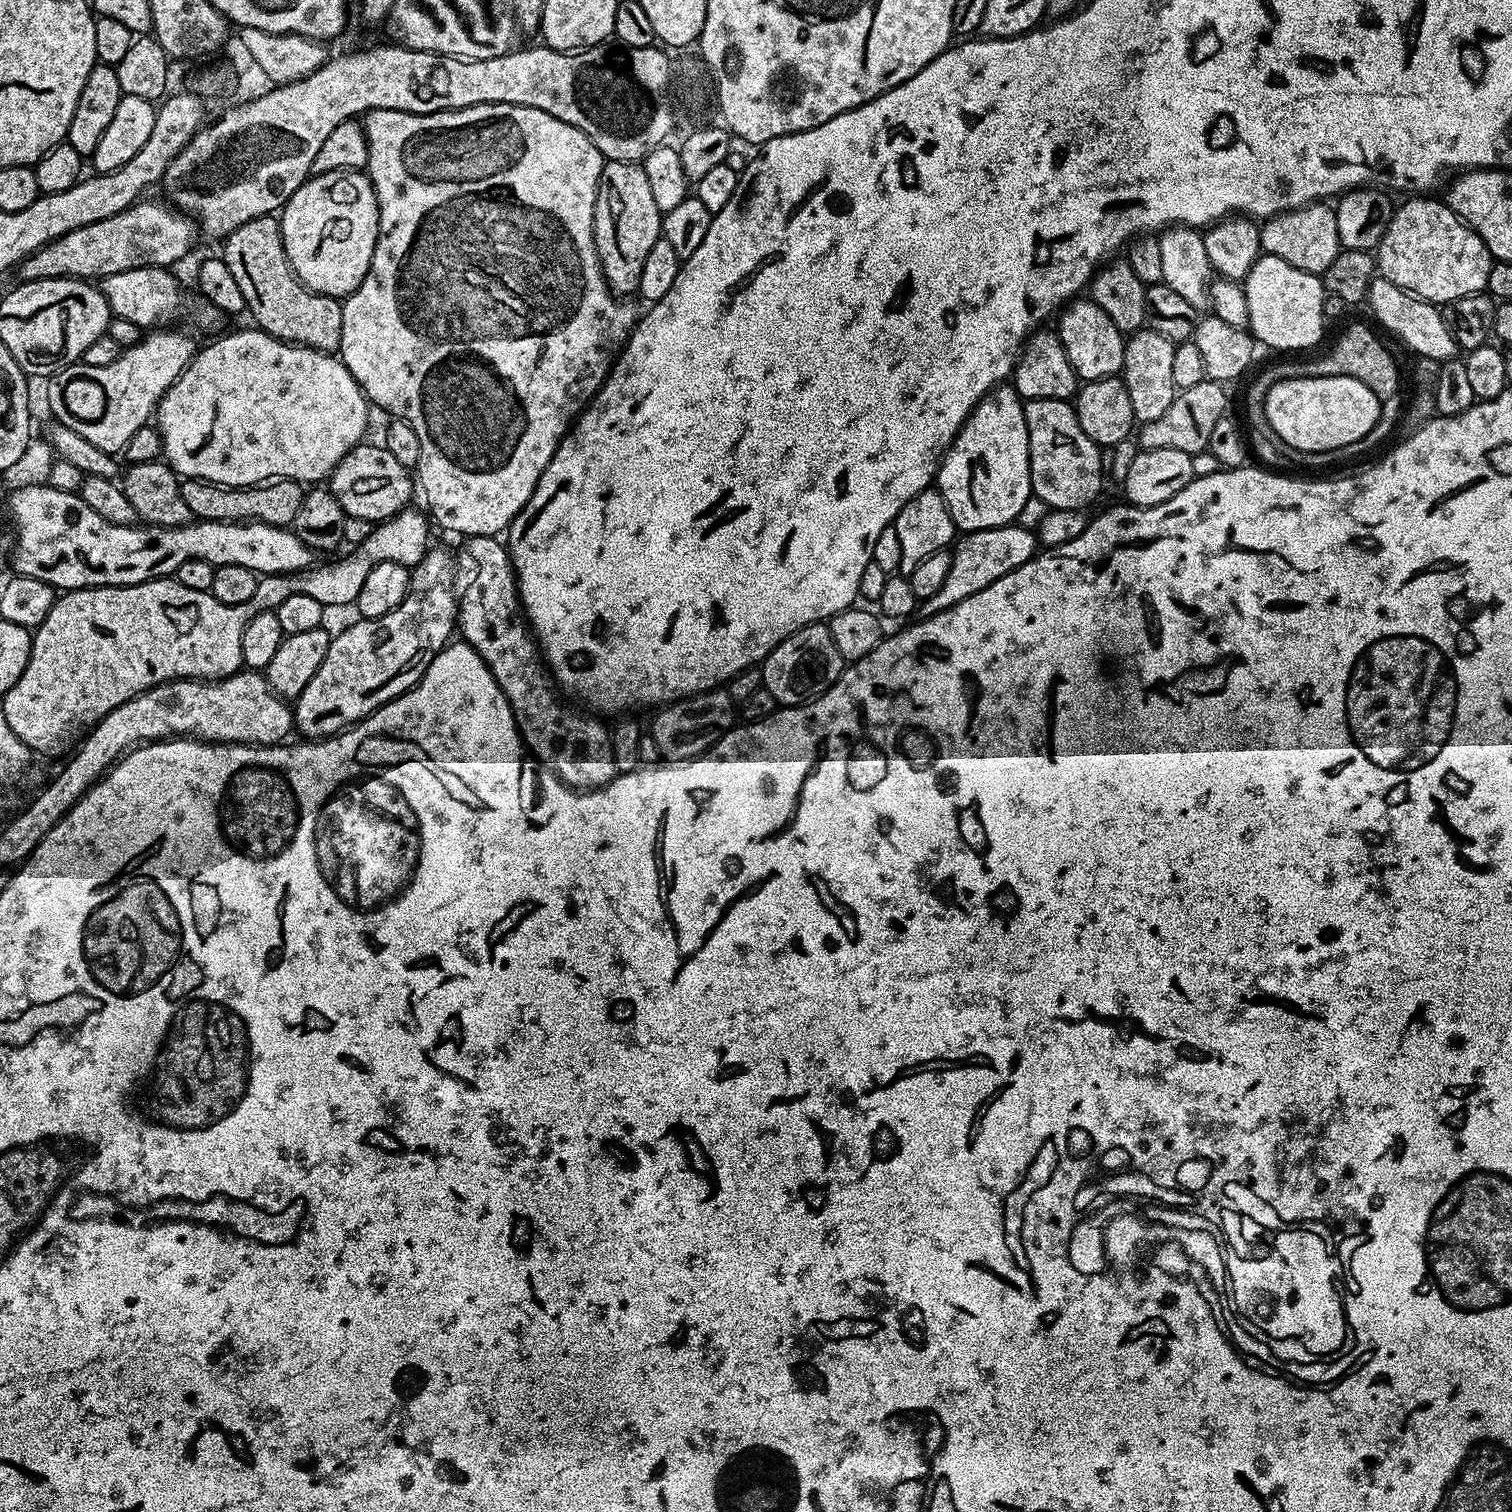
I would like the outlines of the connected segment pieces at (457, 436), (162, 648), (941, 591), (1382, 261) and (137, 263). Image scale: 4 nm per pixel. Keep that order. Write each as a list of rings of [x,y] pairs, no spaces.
[[[479,104],[469,108],[455,108],[449,112],[431,112],[430,114],[414,114],[398,110],[372,110],[363,117],[362,123],[364,137],[368,140],[366,175],[374,186],[374,194],[378,198],[378,210],[380,211],[378,242],[374,246],[374,258],[370,262],[370,270],[366,274],[366,278],[362,278],[358,287],[343,301],[342,342],[338,349],[338,355],[346,366],[346,370],[350,370],[350,374],[358,382],[358,386],[375,407],[377,404],[382,411],[389,412],[389,417],[405,420],[410,422],[410,426],[414,426],[414,434],[418,434],[418,442],[422,442],[418,488],[419,491],[420,488],[424,491],[424,500],[432,507],[430,516],[435,527],[437,529],[438,527],[445,528],[448,532],[457,532],[461,538],[470,536],[499,537],[512,523],[513,518],[526,506],[526,502],[530,502],[530,494],[534,494],[534,490],[538,486],[538,478],[542,478],[542,470],[546,470],[546,466],[554,458],[558,446],[563,442],[565,434],[570,431],[580,413],[592,403],[592,399],[604,385],[604,379],[608,377],[610,366],[615,364],[617,356],[620,355],[629,336],[632,335],[632,329],[636,327],[638,311],[636,312],[635,306],[628,301],[631,299],[617,298],[610,291],[608,283],[604,281],[604,271],[600,268],[600,255],[596,253],[596,243],[594,242],[596,187],[600,184],[600,175],[606,163],[606,157],[596,149],[594,142],[590,142],[590,138],[582,130],[578,130],[542,110],[517,104]]]
[[[409,506],[390,519],[381,521],[347,558],[324,566],[313,566],[298,573],[263,575],[249,602],[230,606],[218,602],[211,592],[190,590],[174,578],[147,580],[125,588],[74,588],[57,595],[50,614],[32,632],[32,649],[22,678],[2,697],[2,711],[14,734],[33,753],[56,752],[79,728],[87,729],[101,720],[110,710],[130,702],[138,694],[168,680],[206,680],[219,682],[241,671],[242,630],[257,614],[275,611],[290,594],[307,594],[325,608],[353,605],[366,577],[382,561],[398,562],[409,568],[420,564],[430,547],[431,523],[424,515]]]
[[[1015,522],[1002,528],[987,528],[961,535],[951,549],[952,561],[950,571],[946,574],[946,582],[942,582],[934,598],[923,601],[923,615],[933,616],[944,612],[948,608],[953,608],[958,602],[978,594],[978,590],[986,590],[990,582],[998,582],[998,578],[1018,570],[1018,566],[1032,559],[1037,552],[1038,541],[1035,531],[1031,528],[1022,528]]]
[[[1424,194],[1413,195],[1401,208],[1399,205],[1393,211],[1386,234],[1380,240],[1378,251],[1374,256],[1379,275],[1385,280],[1394,282],[1394,286],[1405,288],[1413,296],[1429,300],[1431,304],[1437,306],[1442,306],[1454,298],[1484,292],[1488,287],[1490,270],[1494,263],[1493,256],[1488,252],[1482,238],[1478,238],[1476,231],[1469,224],[1464,223],[1460,217],[1453,214],[1443,199],[1428,199],[1432,198]]]
[[[141,199],[131,208],[114,214],[114,218],[102,218],[102,222],[70,230],[70,234],[51,240],[19,265],[19,279],[27,282],[79,278],[85,282],[100,282],[110,274],[122,274],[122,270],[176,266],[172,264],[186,259],[196,239],[201,239],[197,221],[163,199],[148,199]]]

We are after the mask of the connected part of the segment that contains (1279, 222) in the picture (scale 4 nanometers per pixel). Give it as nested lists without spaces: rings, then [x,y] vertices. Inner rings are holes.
[[[1317,202],[1267,217],[1260,224],[1260,247],[1269,256],[1282,258],[1282,262],[1290,262],[1290,266],[1298,266],[1298,270],[1320,276],[1342,250],[1335,207]]]

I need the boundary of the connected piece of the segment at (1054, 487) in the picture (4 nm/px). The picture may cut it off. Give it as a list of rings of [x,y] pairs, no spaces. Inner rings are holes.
[[[1038,398],[1024,405],[1024,417],[1028,427],[1028,445],[1030,446],[1030,478],[1032,494],[1048,504],[1049,509],[1075,508],[1087,509],[1087,504],[1100,492],[1100,452],[1101,445],[1096,444],[1082,430],[1076,417],[1075,407],[1066,400]]]

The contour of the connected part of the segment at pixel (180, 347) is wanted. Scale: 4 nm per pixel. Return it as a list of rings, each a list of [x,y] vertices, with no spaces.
[[[172,330],[149,331],[133,348],[123,349],[119,358],[110,362],[110,366],[86,366],[77,362],[55,373],[47,381],[48,408],[52,411],[51,415],[70,426],[70,430],[82,434],[82,438],[86,438],[86,442],[92,443],[93,446],[98,446],[98,450],[119,453],[126,446],[126,442],[130,442],[134,430],[153,419],[160,399],[164,397],[168,387],[184,373],[184,368],[198,351],[198,344],[186,333],[168,331]]]

